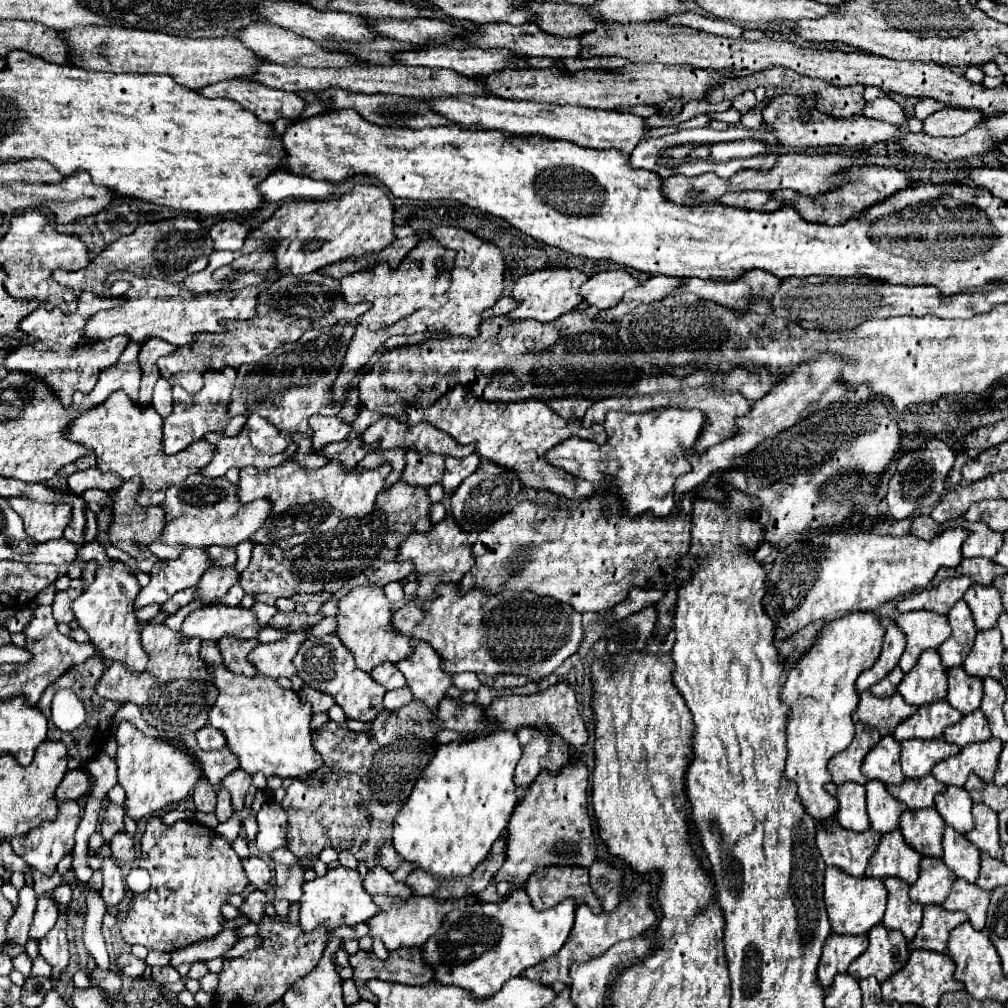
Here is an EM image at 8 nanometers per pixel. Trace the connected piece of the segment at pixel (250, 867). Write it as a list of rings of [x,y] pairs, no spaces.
[[[248,857],[248,859],[242,859],[242,863],[244,863],[244,871],[246,871],[250,883],[254,883],[256,889],[260,889],[260,891],[268,891],[268,887],[272,885],[270,865],[260,857]]]

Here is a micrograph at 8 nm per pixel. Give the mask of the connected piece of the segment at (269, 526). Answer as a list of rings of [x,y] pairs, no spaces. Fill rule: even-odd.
[[[284,461],[276,467],[258,471],[244,467],[240,471],[240,501],[250,503],[260,497],[272,499],[272,515],[268,523],[252,535],[252,543],[280,543],[282,547],[294,547],[302,537],[314,537],[316,533],[334,529],[342,519],[366,517],[376,507],[376,497],[384,489],[384,481],[390,473],[390,463],[376,469],[348,469],[340,461],[330,461],[320,469],[306,469],[296,461]]]

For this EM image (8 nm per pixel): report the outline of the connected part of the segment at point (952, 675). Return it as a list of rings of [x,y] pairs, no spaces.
[[[962,667],[948,669],[948,695],[946,701],[956,707],[960,713],[972,713],[980,707],[980,699],[984,695],[982,679],[968,675]]]

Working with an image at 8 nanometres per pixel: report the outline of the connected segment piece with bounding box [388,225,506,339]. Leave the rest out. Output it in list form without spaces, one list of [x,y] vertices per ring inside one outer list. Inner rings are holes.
[[[440,225],[432,229],[432,235],[440,245],[458,251],[454,259],[454,269],[452,269],[452,287],[444,295],[434,297],[430,305],[418,309],[408,319],[394,323],[388,331],[390,335],[412,335],[412,333],[422,333],[422,331],[434,331],[438,339],[446,335],[476,337],[480,333],[482,311],[492,307],[502,297],[504,271],[506,271],[504,255],[498,245],[474,235],[468,229]],[[442,329],[446,329],[446,333],[442,333]]]

